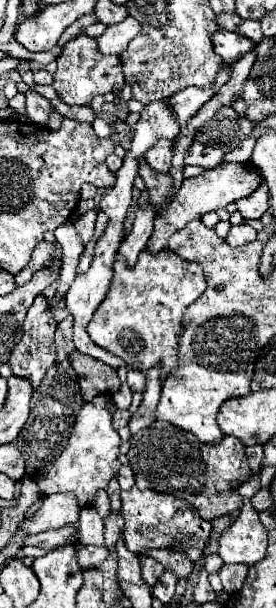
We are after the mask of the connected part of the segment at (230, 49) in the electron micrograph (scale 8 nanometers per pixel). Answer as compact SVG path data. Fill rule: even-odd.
M224 29L214 33L212 41L214 41L214 51L222 59L238 59L238 57L246 55L248 51L252 51L256 45L252 39L238 35L238 33L232 33L232 31L224 31Z

